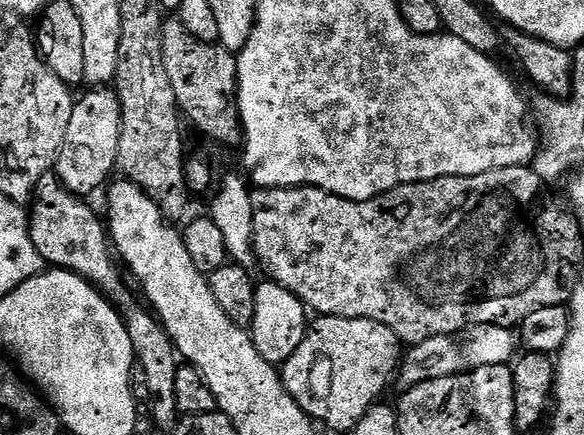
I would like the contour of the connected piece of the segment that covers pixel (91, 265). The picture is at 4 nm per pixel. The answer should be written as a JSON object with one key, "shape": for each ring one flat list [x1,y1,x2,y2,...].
{"shape":[[51,172,40,176,40,184,36,184,32,205,28,210,34,253,41,261,43,258,44,261,51,262,51,267,78,274,111,303,111,308,106,310,110,309,110,314,116,314,114,318,121,316,128,332,128,340,132,340,136,365,144,368,144,380,150,393,148,409,151,416,158,418,161,414,177,415,176,372,180,365,180,355,157,317,141,301,138,303,133,292,122,283,123,271,112,253,107,227,99,211,97,214,90,204,68,192,57,174]]}

